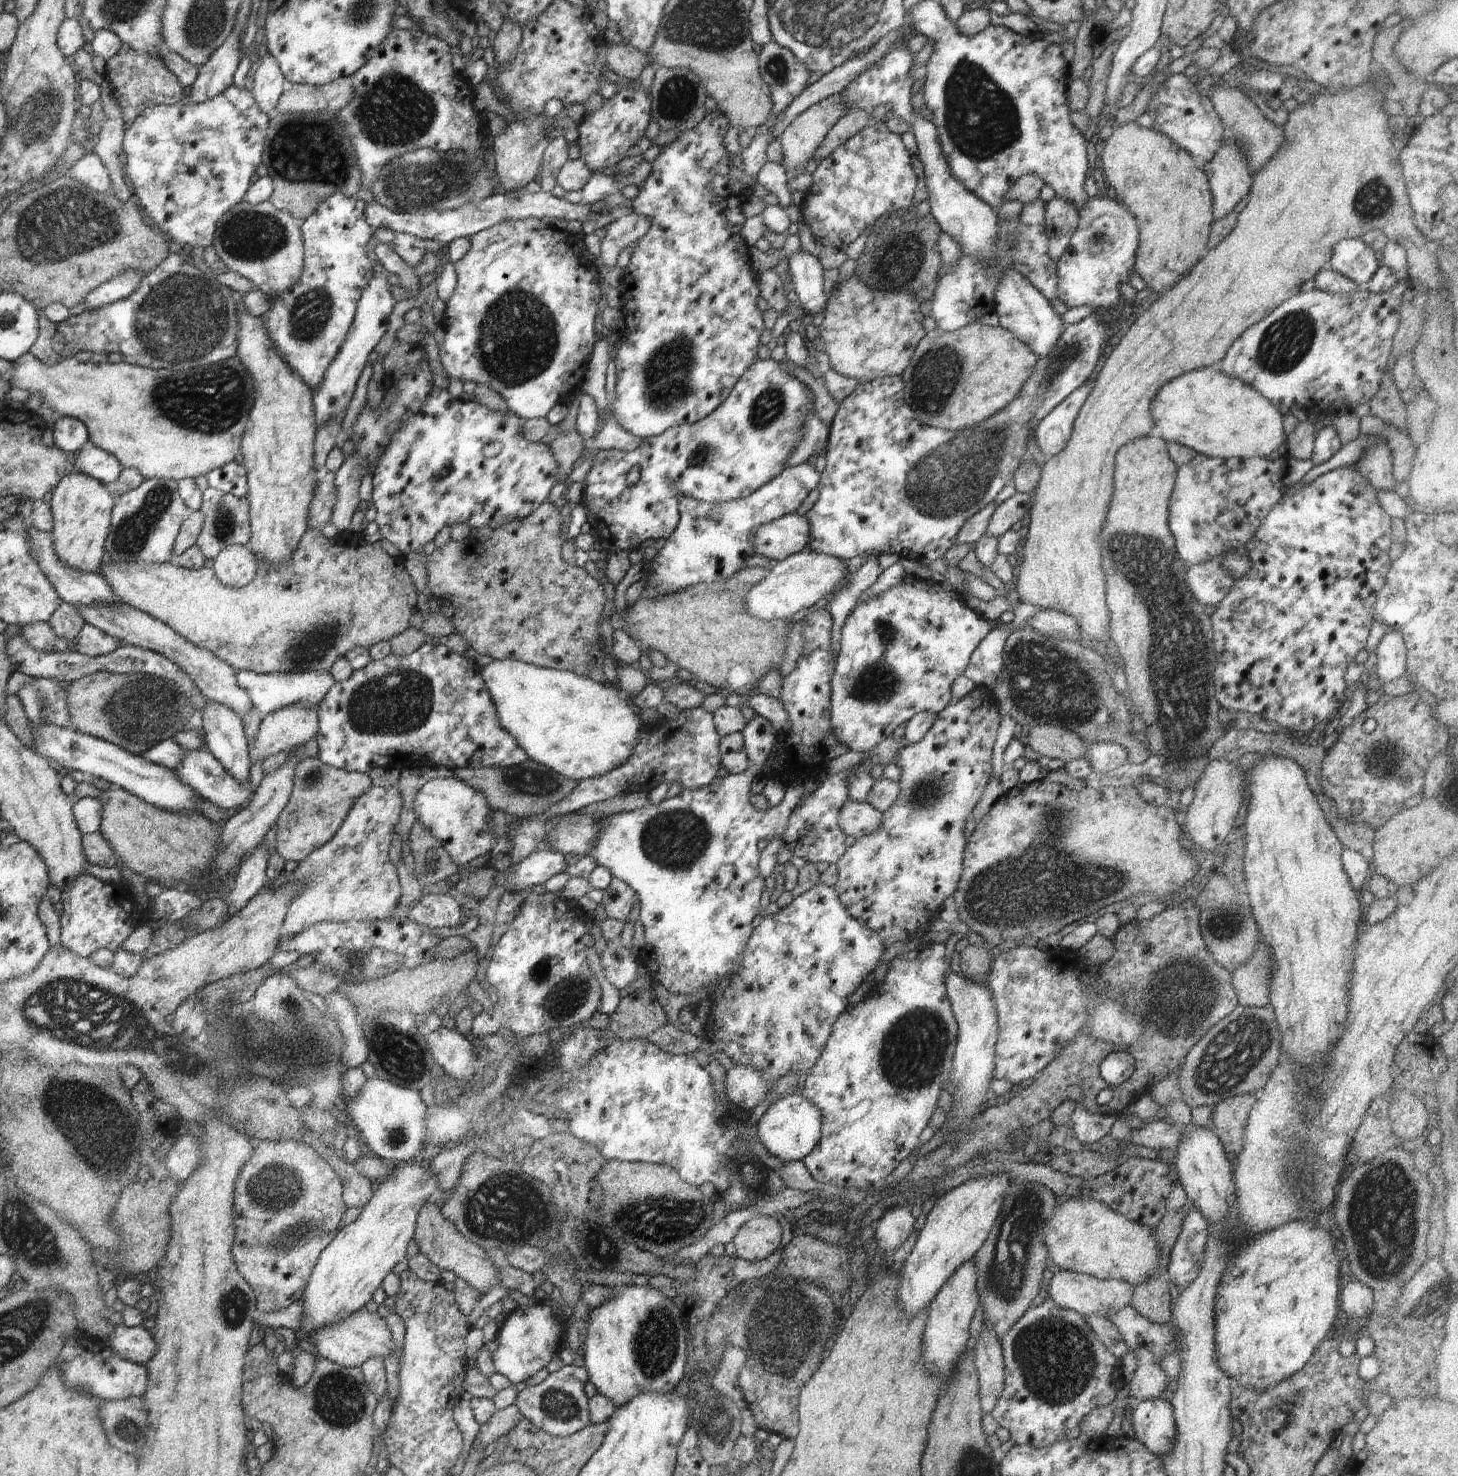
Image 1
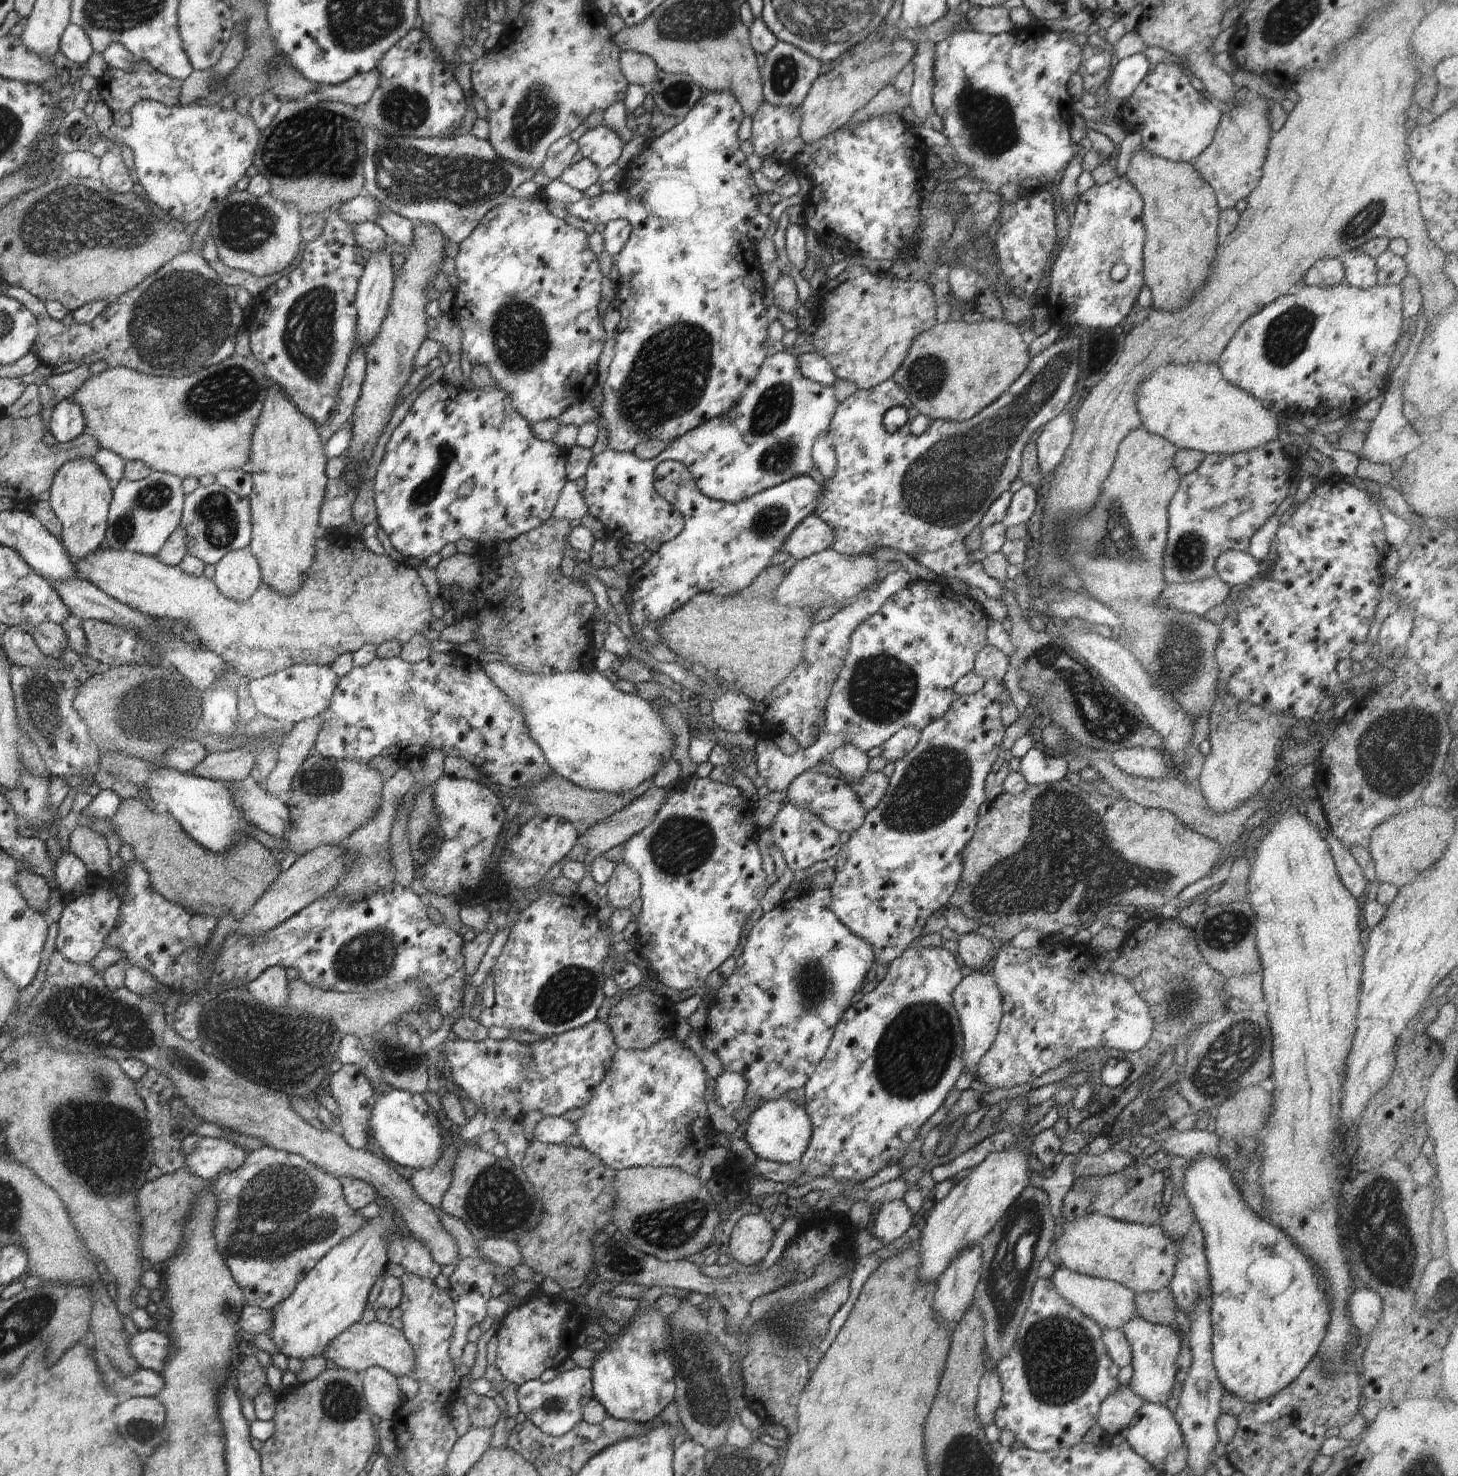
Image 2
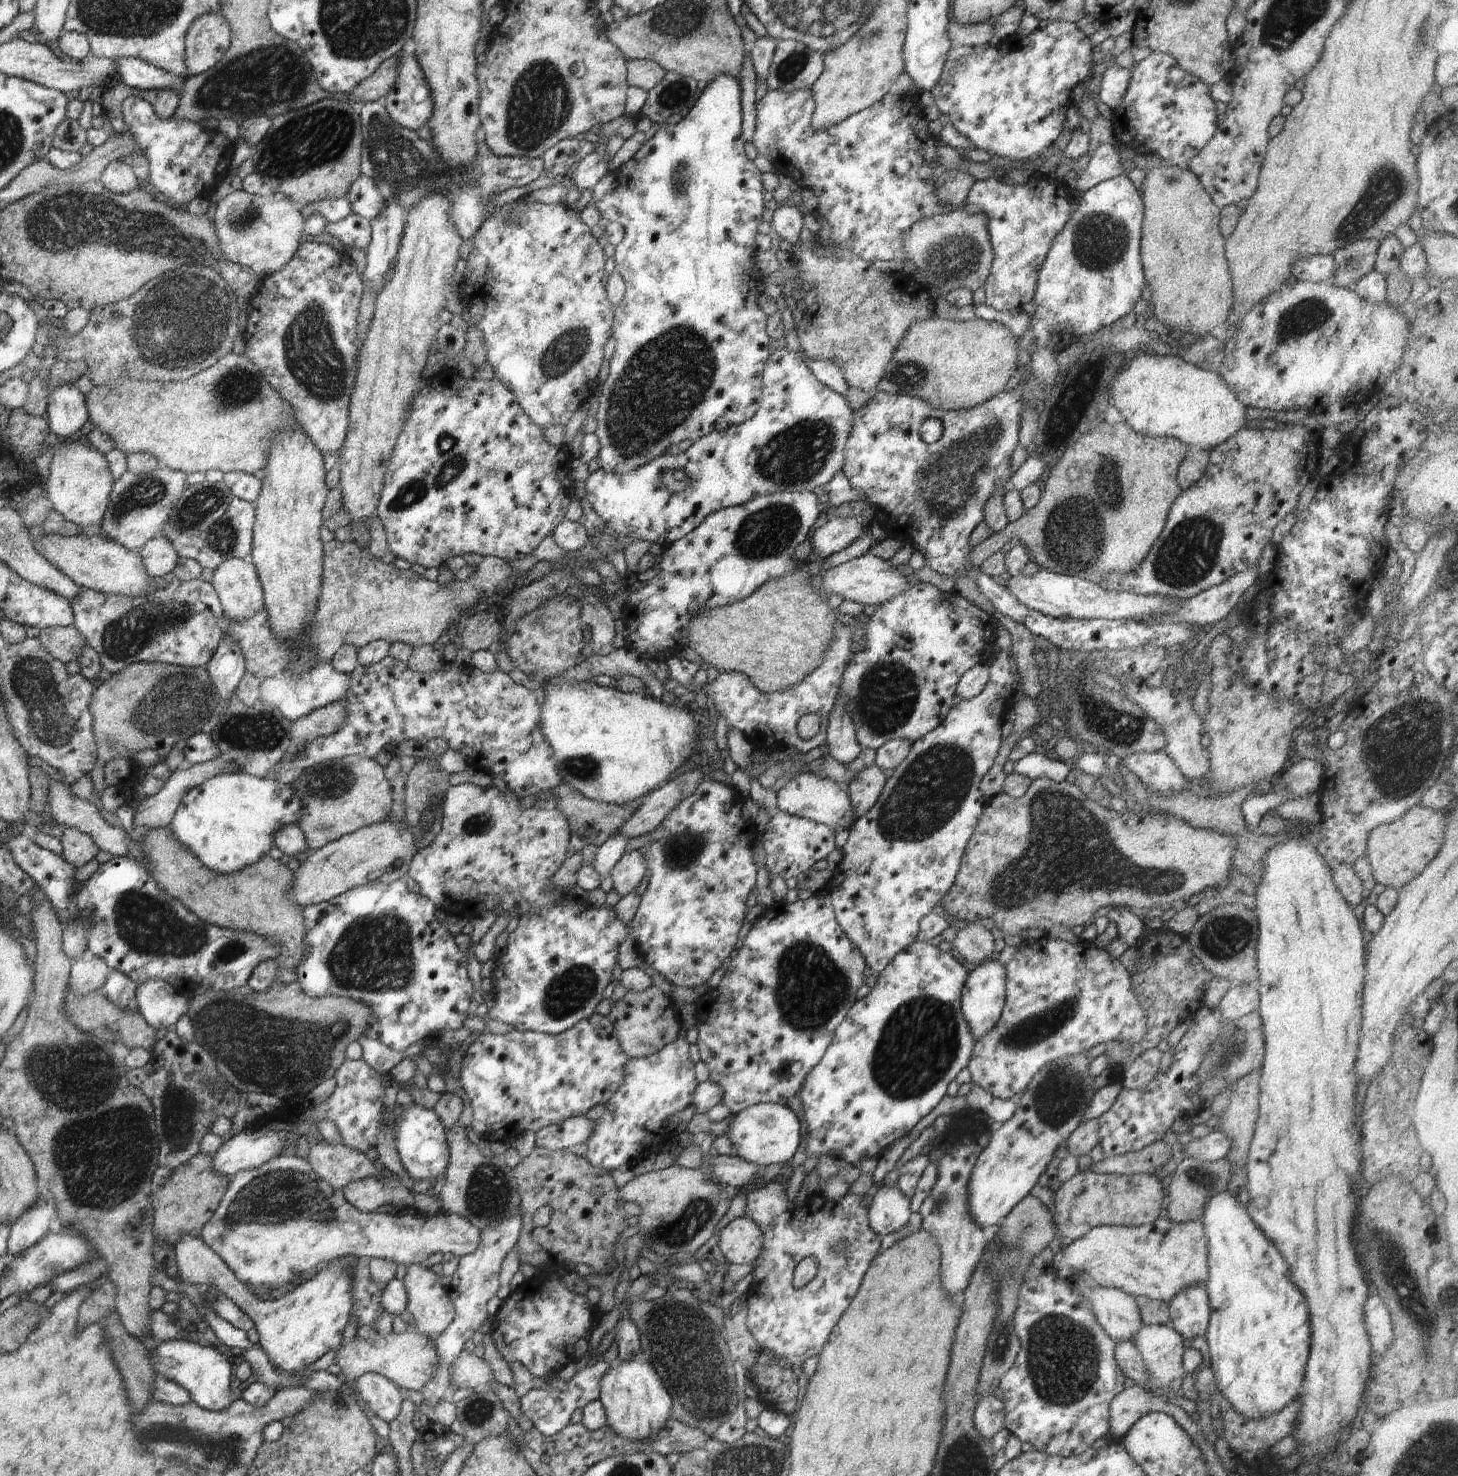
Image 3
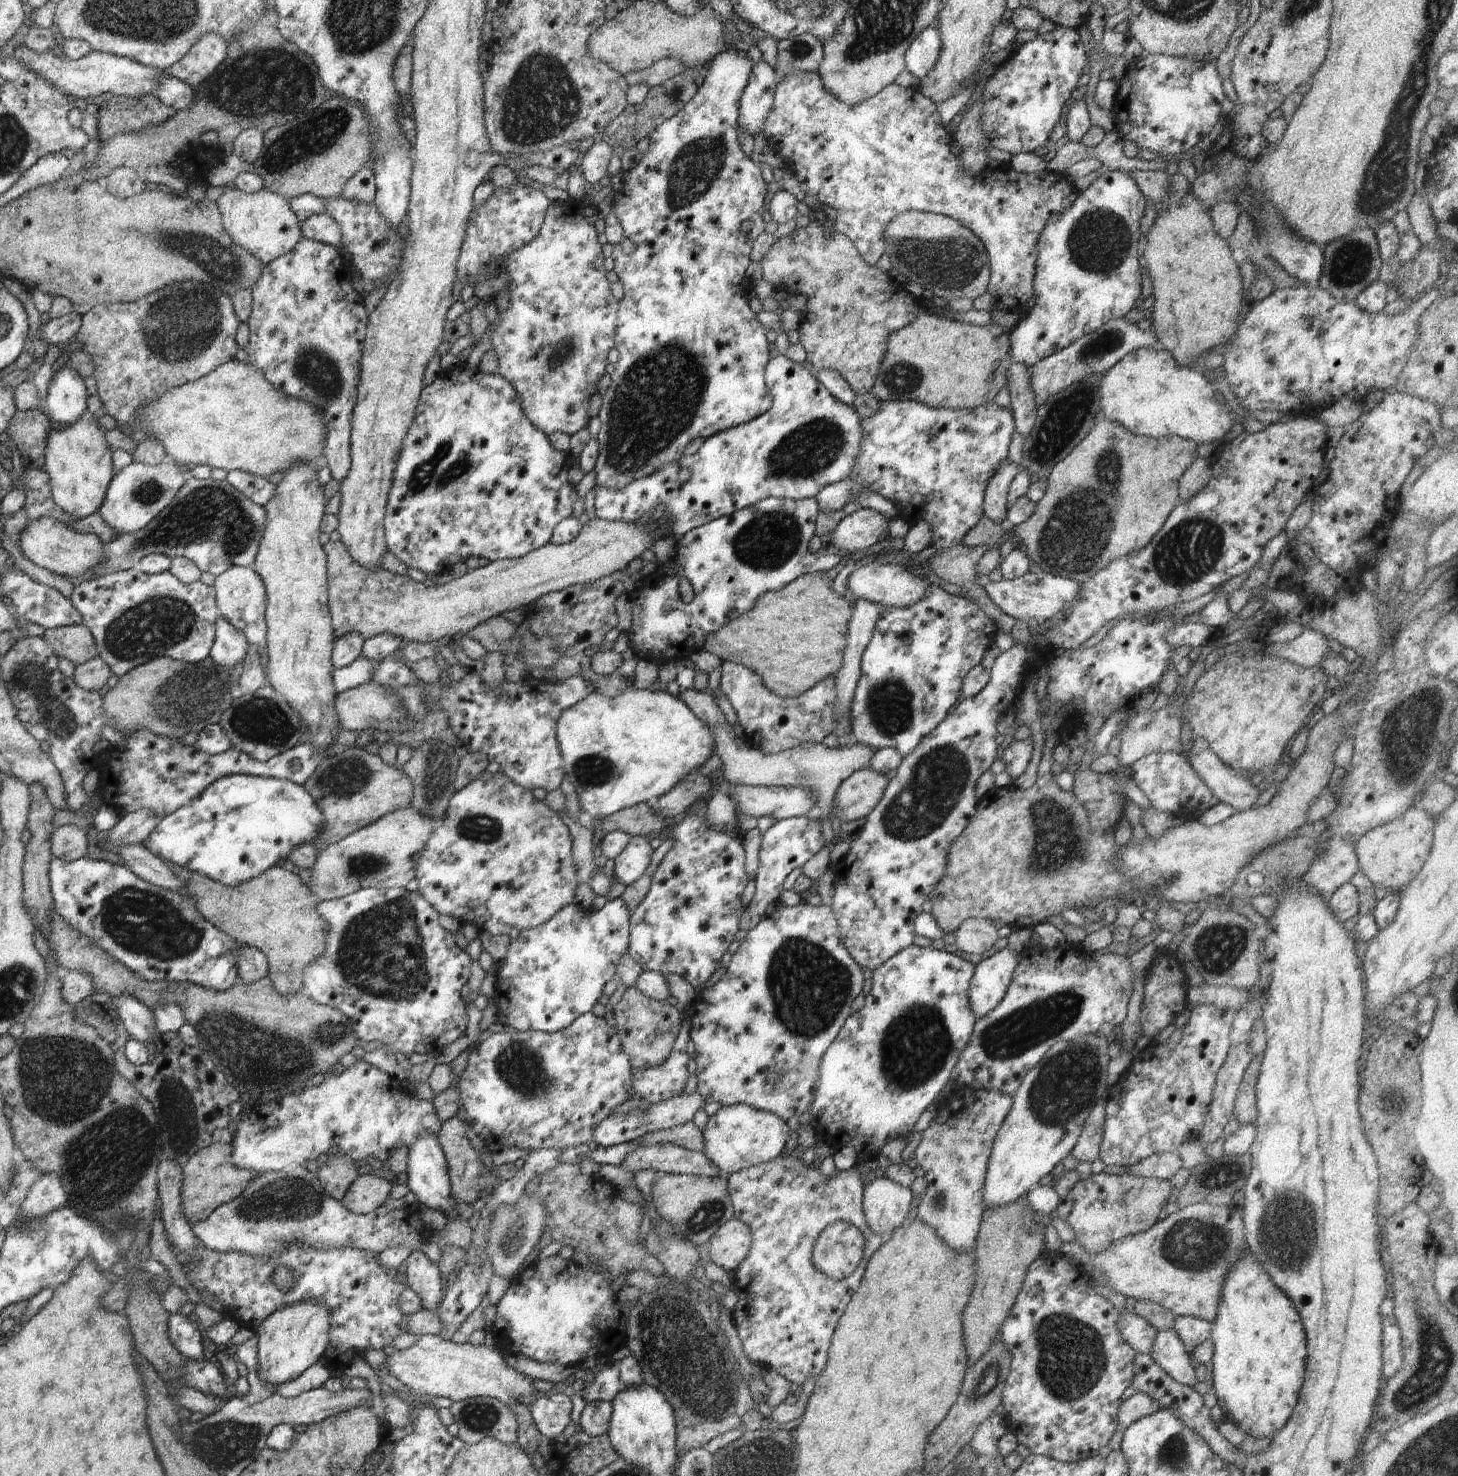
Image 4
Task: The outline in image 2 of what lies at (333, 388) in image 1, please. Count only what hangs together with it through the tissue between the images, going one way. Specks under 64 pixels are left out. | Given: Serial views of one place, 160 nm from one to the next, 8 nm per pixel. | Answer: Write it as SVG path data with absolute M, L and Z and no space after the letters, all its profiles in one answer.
M374 251L363 266L356 293L357 340L364 348L378 334L392 296L394 270L391 251Z

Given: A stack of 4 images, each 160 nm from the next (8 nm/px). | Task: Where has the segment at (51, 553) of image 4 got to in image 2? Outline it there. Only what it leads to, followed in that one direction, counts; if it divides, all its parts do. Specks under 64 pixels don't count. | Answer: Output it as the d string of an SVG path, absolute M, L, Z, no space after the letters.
M341 527L331 529L328 536L321 534L318 536L315 544L314 562L312 563L310 570L307 572L307 579L302 585L302 590L297 592L298 596L290 596L290 598L274 592L274 590L262 582L257 588L257 591L247 601L236 603L232 599L222 596L222 593L218 590L213 579L209 579L206 576L195 577L189 575L179 566L171 567L163 565L152 555L145 555L132 551L114 550L108 546L100 546L94 552L90 552L89 555L83 556L82 558L70 557L70 560L75 570L75 576L78 579L92 583L100 590L103 590L109 597L118 600L118 602L121 602L122 604L129 606L131 609L140 611L150 617L160 617L186 623L187 627L192 629L200 637L202 644L207 644L208 650L221 656L222 660L232 665L241 677L246 677L250 680L276 674L292 665L331 665L341 654L352 654L359 648L362 648L365 644L379 645L383 642L394 639L401 643L407 643L412 637L416 635L422 636L423 632L430 629L430 621L434 617L431 611L430 596L428 595L426 587L416 569L408 568L408 566L405 566L404 562L399 563L387 555L377 555L376 553L372 553L372 551L364 545L360 536L352 536L348 532L341 530Z

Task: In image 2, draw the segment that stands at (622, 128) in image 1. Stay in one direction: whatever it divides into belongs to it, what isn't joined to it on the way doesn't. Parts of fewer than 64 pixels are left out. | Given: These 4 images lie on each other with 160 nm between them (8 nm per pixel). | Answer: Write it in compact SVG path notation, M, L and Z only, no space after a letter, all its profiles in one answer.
M601 124L588 129L577 143L580 154L601 170L618 162L626 141L620 139L609 127Z

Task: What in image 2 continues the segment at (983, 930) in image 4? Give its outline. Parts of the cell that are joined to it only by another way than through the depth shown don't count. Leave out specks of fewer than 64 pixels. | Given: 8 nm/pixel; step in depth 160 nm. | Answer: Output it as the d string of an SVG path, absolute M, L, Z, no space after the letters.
M972 933L959 935L956 957L965 971L981 969L997 955L994 945L985 936Z

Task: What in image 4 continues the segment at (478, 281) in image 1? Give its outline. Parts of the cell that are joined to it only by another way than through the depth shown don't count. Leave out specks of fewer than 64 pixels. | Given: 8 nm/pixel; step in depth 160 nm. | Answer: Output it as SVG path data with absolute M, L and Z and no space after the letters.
M568 199L563 202L551 202L547 208L545 219L543 220L541 229L534 240L531 240L526 246L509 252L505 257L506 274L511 278L510 284L506 285L510 289L510 308L502 314L502 318L496 318L492 323L495 330L492 334L492 348L496 350L499 362L499 373L510 381L515 388L520 399L520 406L528 417L528 420L545 435L550 436L553 432L563 432L571 437L582 430L588 428L590 420L588 416L588 406L590 406L590 398L599 392L598 383L606 374L606 366L608 366L608 352L615 347L615 334L617 327L617 312L619 309L619 301L612 294L611 283L606 279L606 269L604 269L605 257L602 253L601 244L598 243L596 229L594 223L600 218L599 210L588 201Z

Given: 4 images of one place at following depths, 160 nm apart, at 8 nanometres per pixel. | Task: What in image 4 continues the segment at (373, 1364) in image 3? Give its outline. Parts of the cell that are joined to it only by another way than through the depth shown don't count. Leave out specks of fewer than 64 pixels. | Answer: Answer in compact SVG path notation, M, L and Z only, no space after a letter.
M420 1335L412 1347L397 1350L388 1356L387 1363L382 1368L422 1396L445 1396L454 1403L474 1397L490 1397L508 1406L522 1404L529 1407L541 1394L534 1388L533 1379L508 1365L505 1356L506 1354L501 1354L495 1346L471 1345L468 1342L455 1343L444 1340L440 1335Z

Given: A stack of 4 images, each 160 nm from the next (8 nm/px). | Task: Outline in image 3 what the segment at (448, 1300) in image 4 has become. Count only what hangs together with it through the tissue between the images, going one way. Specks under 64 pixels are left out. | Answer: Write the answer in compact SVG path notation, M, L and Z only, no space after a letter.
M521 1213L505 1216L497 1225L480 1231L481 1239L474 1252L460 1257L459 1265L452 1280L447 1286L447 1293L455 1308L454 1320L435 1338L435 1347L439 1356L437 1371L425 1384L422 1390L423 1402L431 1407L440 1401L449 1399L451 1364L464 1351L464 1343L468 1342L484 1321L489 1317L486 1310L488 1300L497 1295L500 1288L499 1272L503 1258L517 1244L522 1228Z

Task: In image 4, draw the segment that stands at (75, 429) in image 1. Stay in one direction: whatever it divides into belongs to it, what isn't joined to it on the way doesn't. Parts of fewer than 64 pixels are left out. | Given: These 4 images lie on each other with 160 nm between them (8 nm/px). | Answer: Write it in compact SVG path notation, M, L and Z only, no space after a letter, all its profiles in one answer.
M65 365L52 375L44 412L57 427L68 426L86 412L88 397L84 379L74 367Z

